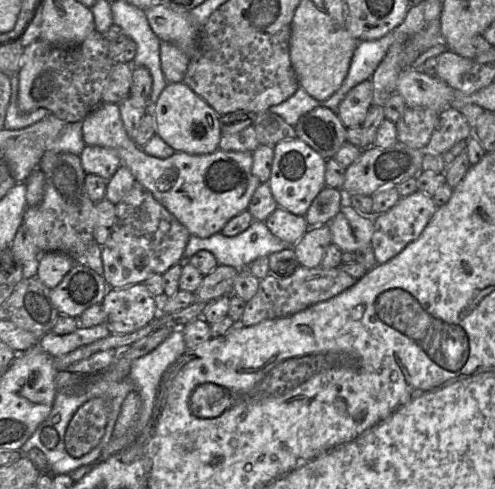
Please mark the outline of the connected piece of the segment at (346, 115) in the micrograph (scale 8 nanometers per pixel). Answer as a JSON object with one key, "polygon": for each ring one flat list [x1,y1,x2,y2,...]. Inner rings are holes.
{"polygon":[[365,80,353,87,340,102,337,114,346,128,361,126,372,105,372,83]]}

